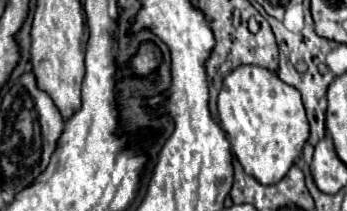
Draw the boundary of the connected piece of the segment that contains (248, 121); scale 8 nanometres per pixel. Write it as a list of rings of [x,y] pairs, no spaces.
[[[241,65],[225,77],[219,93],[219,123],[227,131],[245,173],[253,175],[261,185],[279,183],[309,139],[309,123],[299,91],[257,65]]]

